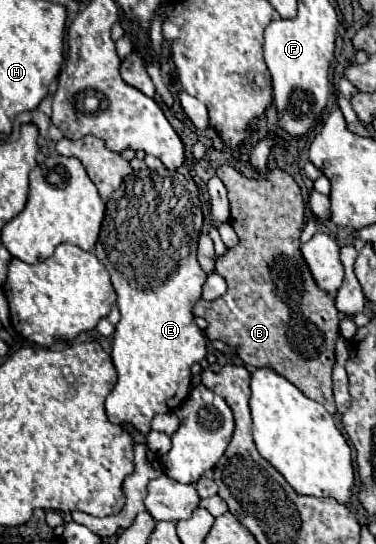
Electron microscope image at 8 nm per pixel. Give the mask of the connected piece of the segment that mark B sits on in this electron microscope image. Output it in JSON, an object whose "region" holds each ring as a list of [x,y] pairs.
{"region":[[[220,165],[216,175],[228,189],[230,199],[230,221],[234,231],[240,237],[240,243],[228,249],[218,261],[216,271],[226,279],[228,291],[214,299],[196,301],[194,315],[200,315],[208,321],[206,337],[210,341],[220,339],[226,345],[236,349],[236,357],[242,359],[244,365],[250,367],[270,367],[290,383],[296,383],[304,395],[316,399],[326,407],[330,415],[336,413],[334,393],[332,393],[332,365],[334,365],[334,345],[340,337],[338,331],[338,309],[334,307],[334,299],[322,291],[300,253],[300,233],[304,227],[304,201],[300,195],[298,183],[286,171],[274,167],[266,173],[266,177],[246,177],[232,165]]]}

